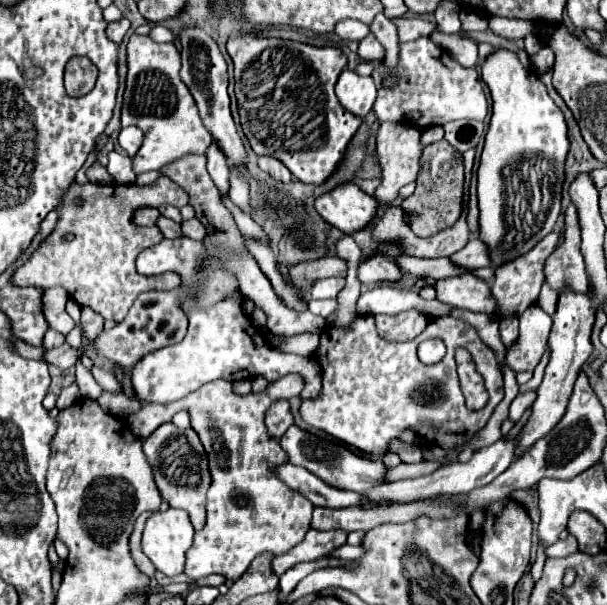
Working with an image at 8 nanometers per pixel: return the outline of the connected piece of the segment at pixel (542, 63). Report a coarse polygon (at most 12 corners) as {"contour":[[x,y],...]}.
{"contour":[[546,44],[530,62],[538,74],[550,70],[554,52]]}

